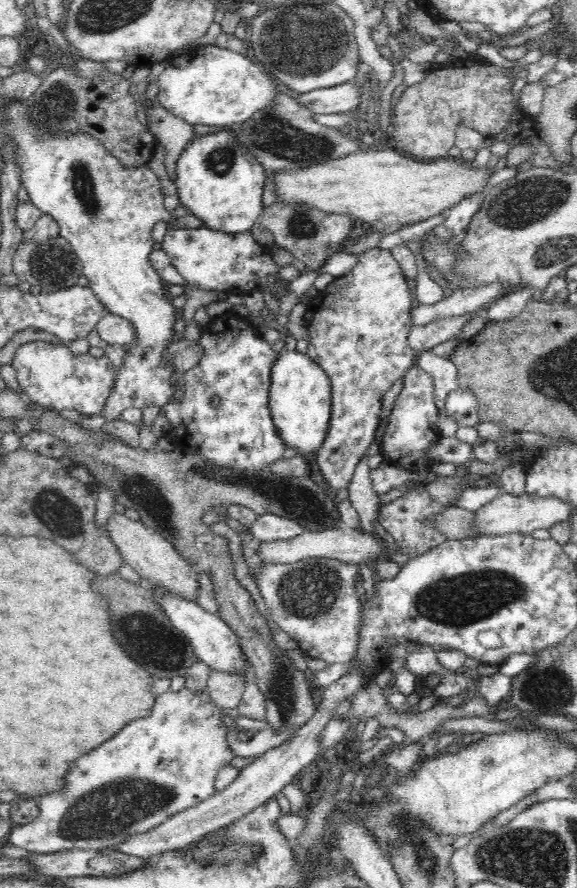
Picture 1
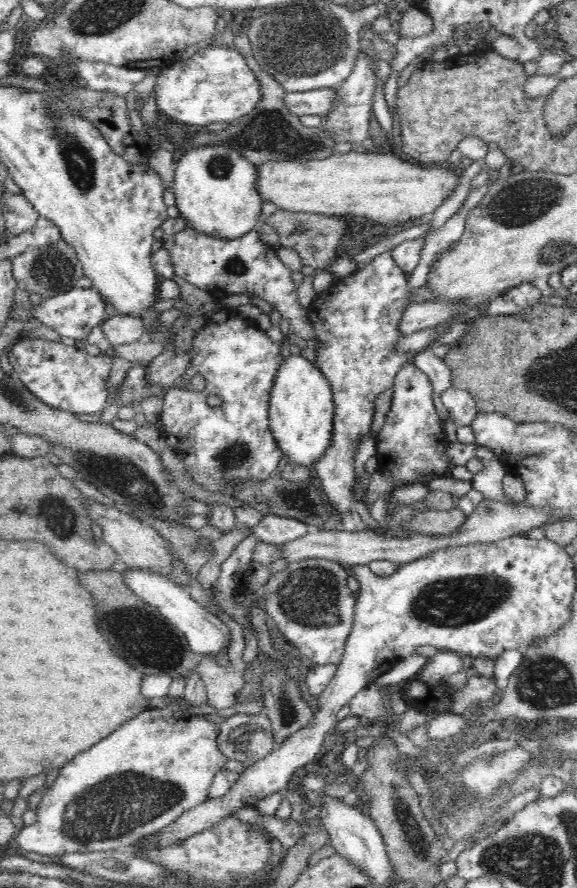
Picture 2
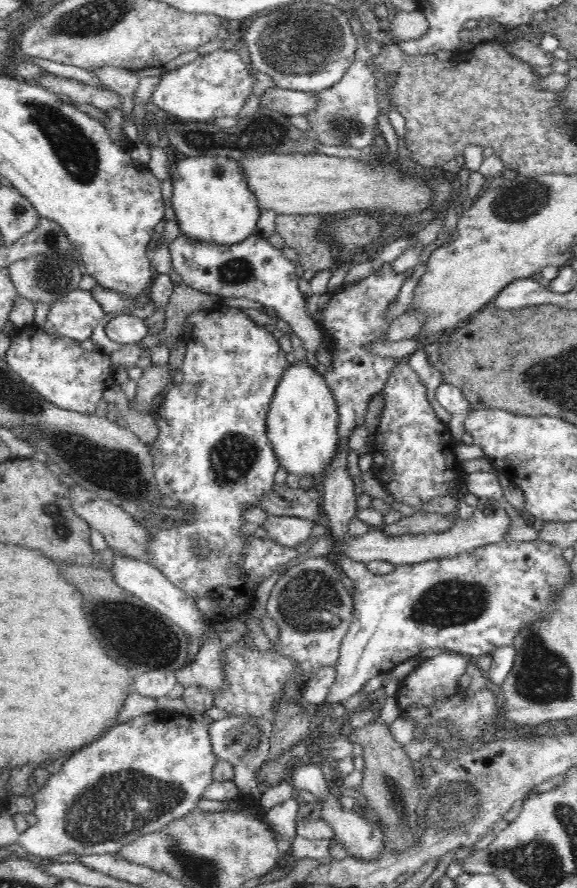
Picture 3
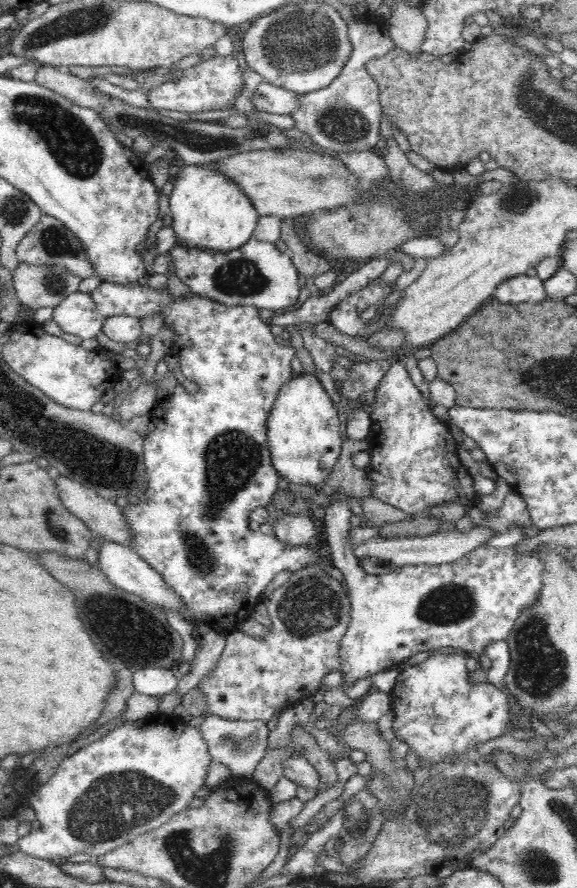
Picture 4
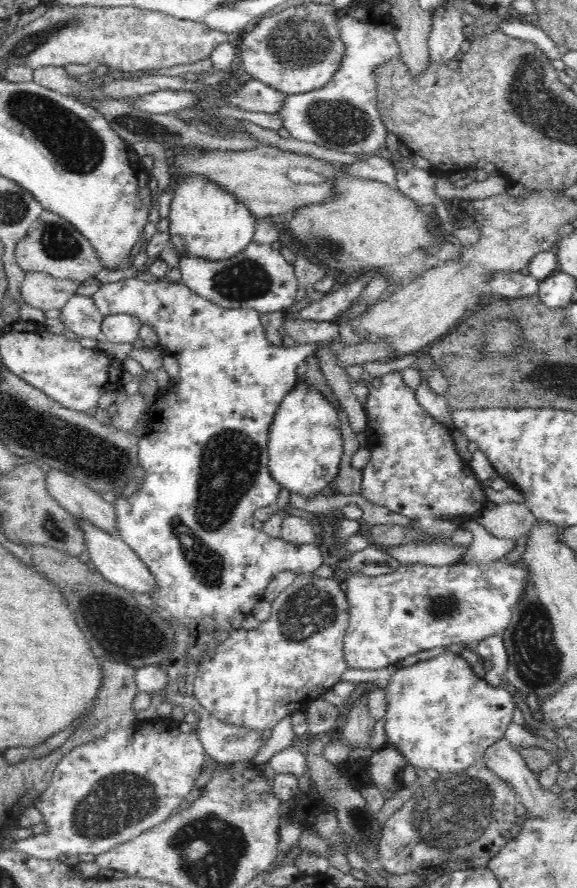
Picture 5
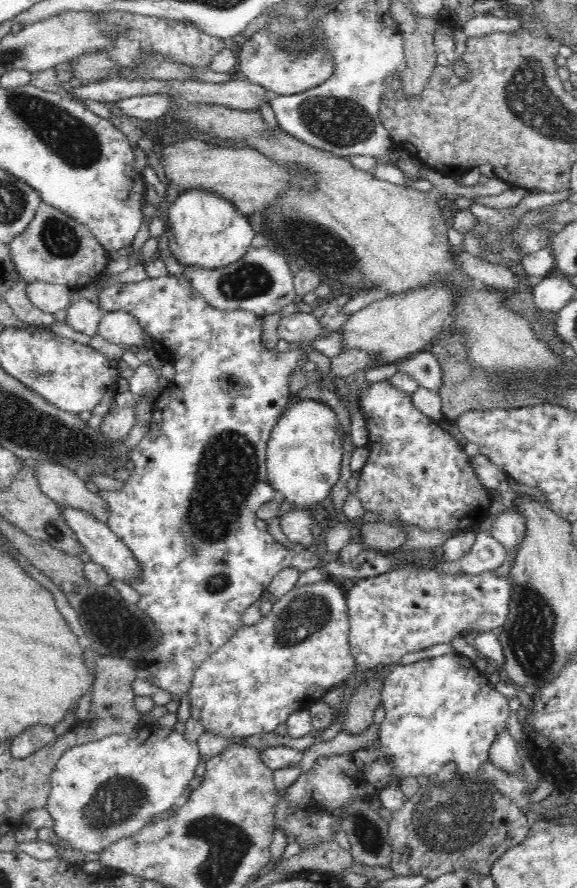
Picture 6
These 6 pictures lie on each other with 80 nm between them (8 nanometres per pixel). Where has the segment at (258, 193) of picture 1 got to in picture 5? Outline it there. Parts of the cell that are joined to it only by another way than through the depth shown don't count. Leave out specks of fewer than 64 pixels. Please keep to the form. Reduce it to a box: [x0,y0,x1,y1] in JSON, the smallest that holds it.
[169,177,258,261]

